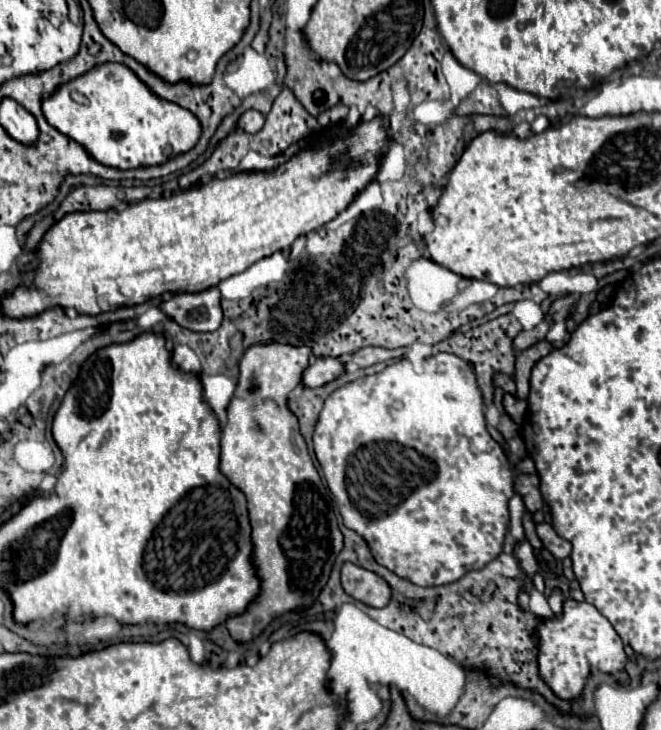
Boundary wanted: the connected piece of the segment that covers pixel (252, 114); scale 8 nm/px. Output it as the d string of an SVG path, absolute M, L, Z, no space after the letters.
M247 110L241 118L239 118L239 128L249 132L249 134L257 134L265 124L265 116L257 110Z

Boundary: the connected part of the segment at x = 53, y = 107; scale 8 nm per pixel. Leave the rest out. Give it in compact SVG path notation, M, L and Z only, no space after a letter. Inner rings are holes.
M113 62L95 66L85 76L59 86L57 92L43 102L43 114L53 128L81 144L93 160L119 170L161 166L173 156L189 152L201 138L201 122L189 110L183 110L173 102L163 102L161 98L155 98L155 94L151 94L147 86L143 86L143 82L139 82L139 78L131 74L131 70L127 70L123 64Z

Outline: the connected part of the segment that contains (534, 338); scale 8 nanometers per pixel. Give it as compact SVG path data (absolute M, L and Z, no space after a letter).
M543 320L539 326L535 326L533 330L523 330L517 338L515 338L515 342L513 342L513 346L515 346L515 352L519 354L519 352L523 352L525 348L529 348L529 346L533 346L533 344L537 344L537 342L541 342L543 338L545 338L545 334L547 334L547 330L549 330L549 322L547 320Z

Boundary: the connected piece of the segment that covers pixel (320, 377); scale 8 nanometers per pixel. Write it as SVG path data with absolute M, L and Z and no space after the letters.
M317 358L303 372L303 384L309 388L319 388L319 386L339 378L343 372L345 372L345 366L339 358Z

